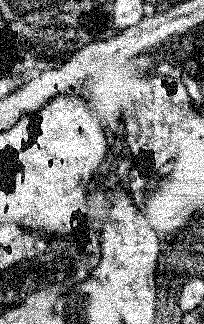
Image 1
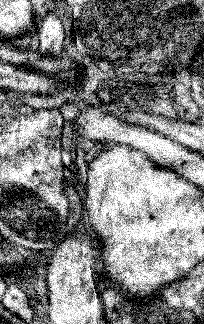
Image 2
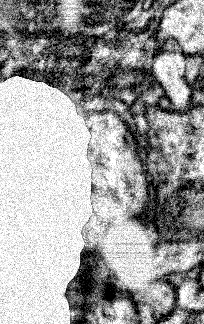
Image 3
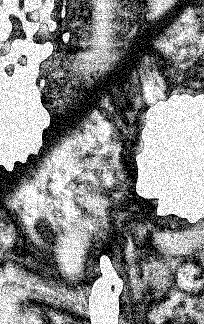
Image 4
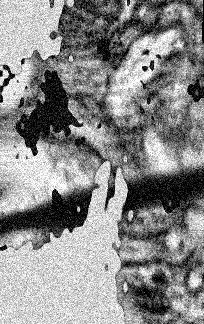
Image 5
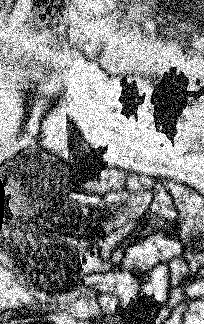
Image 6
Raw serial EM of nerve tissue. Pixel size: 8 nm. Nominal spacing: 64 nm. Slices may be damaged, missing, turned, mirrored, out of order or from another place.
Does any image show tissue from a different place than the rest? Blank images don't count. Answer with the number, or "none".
6

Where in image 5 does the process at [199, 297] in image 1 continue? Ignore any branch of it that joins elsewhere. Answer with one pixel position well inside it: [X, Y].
[176, 246]

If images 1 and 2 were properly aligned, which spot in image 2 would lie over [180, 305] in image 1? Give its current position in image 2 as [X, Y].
[31, 320]

